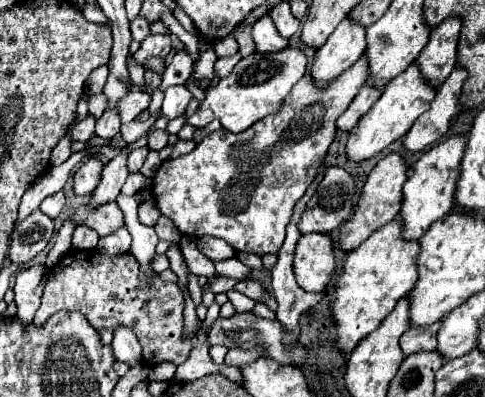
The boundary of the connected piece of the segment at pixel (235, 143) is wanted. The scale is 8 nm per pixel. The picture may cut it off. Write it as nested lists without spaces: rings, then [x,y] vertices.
[[[365,55],[341,77],[337,77],[327,89],[317,89],[313,85],[313,79],[305,75],[287,95],[277,115],[257,121],[243,133],[229,133],[225,129],[213,131],[201,143],[197,143],[197,147],[191,153],[163,161],[157,175],[153,177],[153,197],[161,215],[169,217],[175,223],[175,227],[187,237],[199,239],[203,235],[211,235],[225,239],[235,251],[247,251],[259,257],[267,253],[277,255],[281,243],[285,241],[285,227],[291,221],[293,207],[319,175],[319,167],[327,155],[329,145],[335,139],[335,121],[349,107],[353,97],[363,87],[365,79]]]

